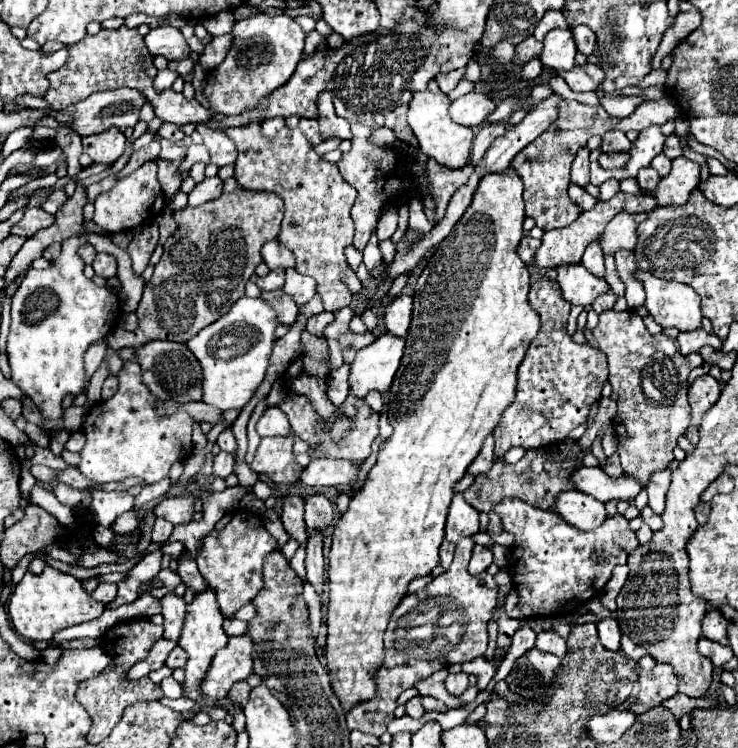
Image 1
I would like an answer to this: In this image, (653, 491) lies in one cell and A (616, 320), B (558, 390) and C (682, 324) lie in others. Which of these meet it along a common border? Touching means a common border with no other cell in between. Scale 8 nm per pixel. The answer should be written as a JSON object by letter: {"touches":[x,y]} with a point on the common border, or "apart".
{"A":{"touches":[652,473]},"B":"apart","C":"apart"}

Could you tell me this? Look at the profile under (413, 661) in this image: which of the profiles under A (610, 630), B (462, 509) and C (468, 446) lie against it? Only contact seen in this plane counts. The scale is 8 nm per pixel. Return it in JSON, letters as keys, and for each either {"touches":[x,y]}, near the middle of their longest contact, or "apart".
{"A":"apart","B":{"touches":[464,537]},"C":{"touches":[382,658]}}

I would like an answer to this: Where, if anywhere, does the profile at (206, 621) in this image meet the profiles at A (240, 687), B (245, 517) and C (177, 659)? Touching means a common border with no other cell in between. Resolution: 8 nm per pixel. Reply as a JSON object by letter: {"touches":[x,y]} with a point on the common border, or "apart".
{"A":"apart","B":{"touches":[217,602]},"C":{"touches":[186,653]}}

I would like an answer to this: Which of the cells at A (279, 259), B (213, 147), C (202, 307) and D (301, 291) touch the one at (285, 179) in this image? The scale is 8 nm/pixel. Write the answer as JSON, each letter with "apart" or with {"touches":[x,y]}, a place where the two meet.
{"A":{"touches":[289,249]},"B":{"touches":[235,146]},"C":{"touches":[265,191]},"D":{"touches":[309,275]}}

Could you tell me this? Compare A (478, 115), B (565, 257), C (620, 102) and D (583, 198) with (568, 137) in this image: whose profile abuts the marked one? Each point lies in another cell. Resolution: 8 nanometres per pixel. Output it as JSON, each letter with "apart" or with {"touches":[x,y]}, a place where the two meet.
{"A":"apart","B":{"touches":[559,227]},"C":{"touches":[620,117]},"D":{"touches":[571,200]}}

